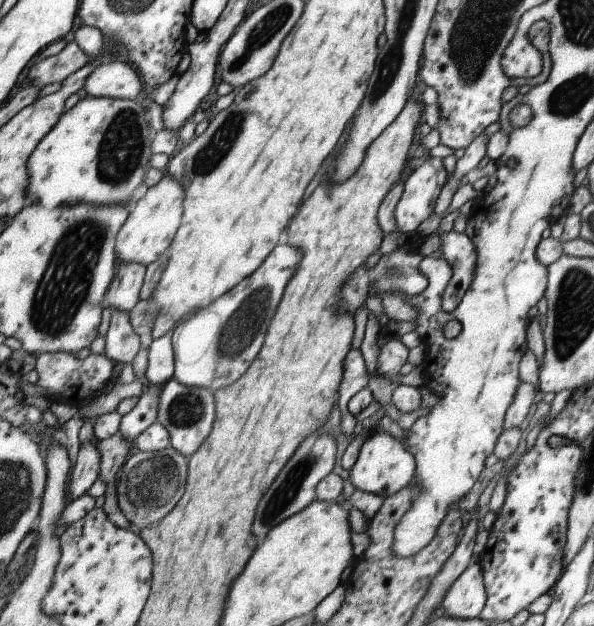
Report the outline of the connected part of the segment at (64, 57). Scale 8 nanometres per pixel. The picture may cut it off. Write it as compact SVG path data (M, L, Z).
M72 40L56 55L28 66L24 73L33 86L43 87L56 81L61 82L70 73L78 71L88 60L89 57Z

